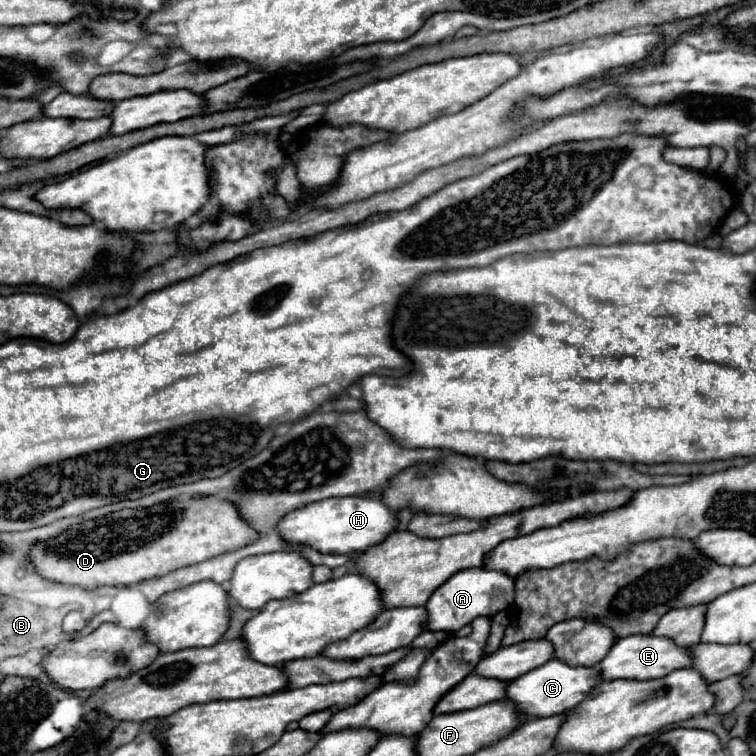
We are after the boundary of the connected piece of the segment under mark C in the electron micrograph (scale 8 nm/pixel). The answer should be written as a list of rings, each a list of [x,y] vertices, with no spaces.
[[[552,658],[542,668],[534,668],[526,676],[520,676],[510,682],[508,686],[508,700],[512,700],[518,710],[526,712],[528,716],[544,718],[554,714],[564,714],[570,708],[576,708],[596,686],[598,686],[598,668],[594,666],[568,666],[566,662]]]

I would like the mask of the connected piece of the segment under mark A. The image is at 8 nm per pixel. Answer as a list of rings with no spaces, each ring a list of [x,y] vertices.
[[[466,568],[450,576],[426,602],[430,620],[426,624],[428,630],[460,630],[470,624],[478,616],[492,618],[494,614],[508,610],[514,604],[514,578],[502,570],[486,570],[486,568]]]

